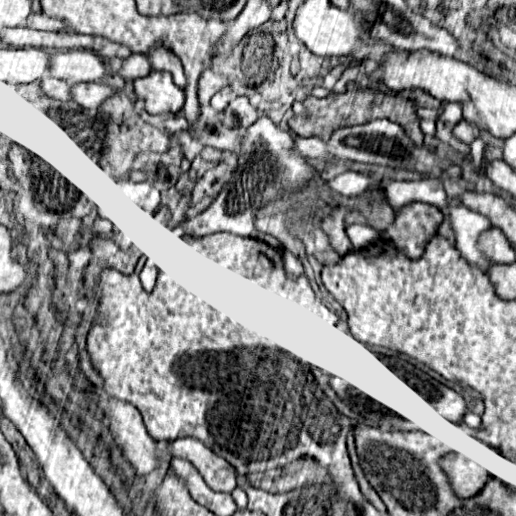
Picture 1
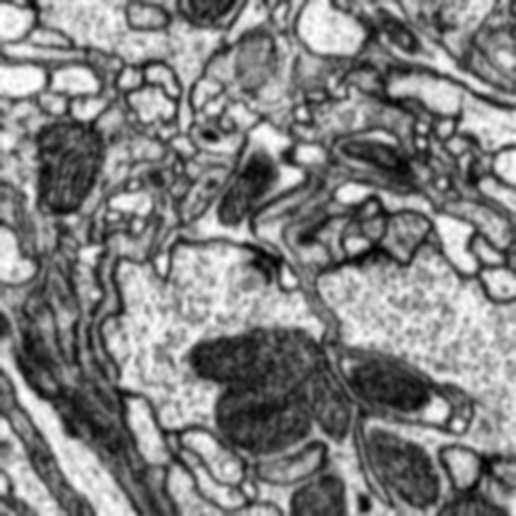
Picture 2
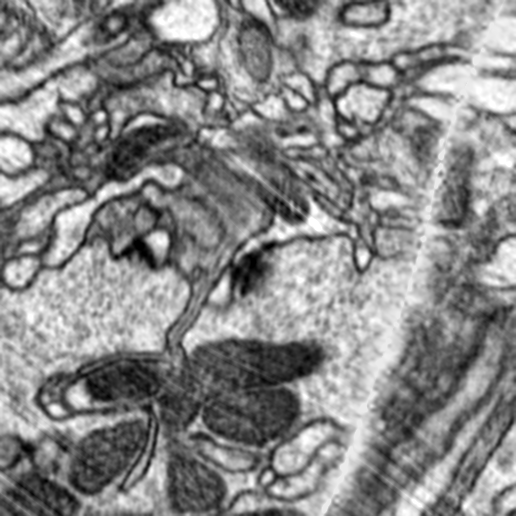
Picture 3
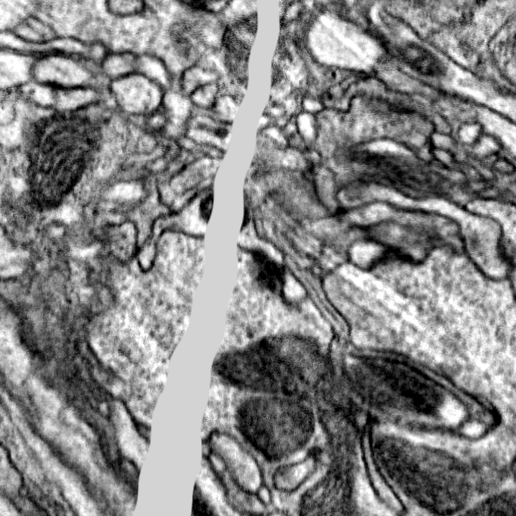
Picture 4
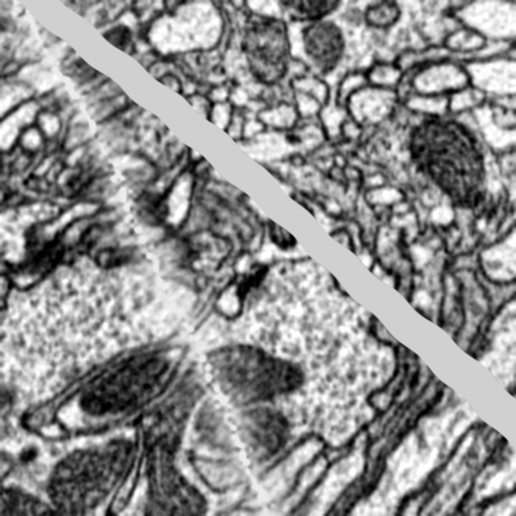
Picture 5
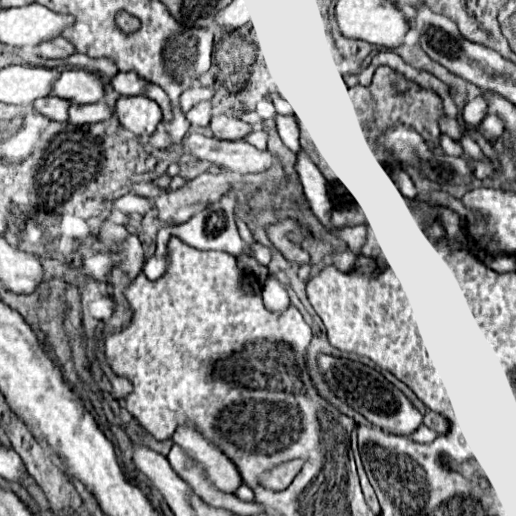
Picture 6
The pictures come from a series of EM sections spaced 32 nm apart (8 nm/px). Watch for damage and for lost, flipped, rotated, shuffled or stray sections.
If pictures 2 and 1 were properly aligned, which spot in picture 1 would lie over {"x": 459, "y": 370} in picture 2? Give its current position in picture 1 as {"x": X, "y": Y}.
{"x": 470, "y": 369}

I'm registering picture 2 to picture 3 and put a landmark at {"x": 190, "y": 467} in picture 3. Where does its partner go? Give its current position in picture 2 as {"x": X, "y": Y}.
{"x": 325, "y": 482}

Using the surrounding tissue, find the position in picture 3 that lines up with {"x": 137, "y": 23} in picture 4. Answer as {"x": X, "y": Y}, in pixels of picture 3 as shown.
{"x": 351, "y": 33}

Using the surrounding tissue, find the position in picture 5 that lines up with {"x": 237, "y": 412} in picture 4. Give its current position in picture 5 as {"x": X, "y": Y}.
{"x": 291, "y": 420}

